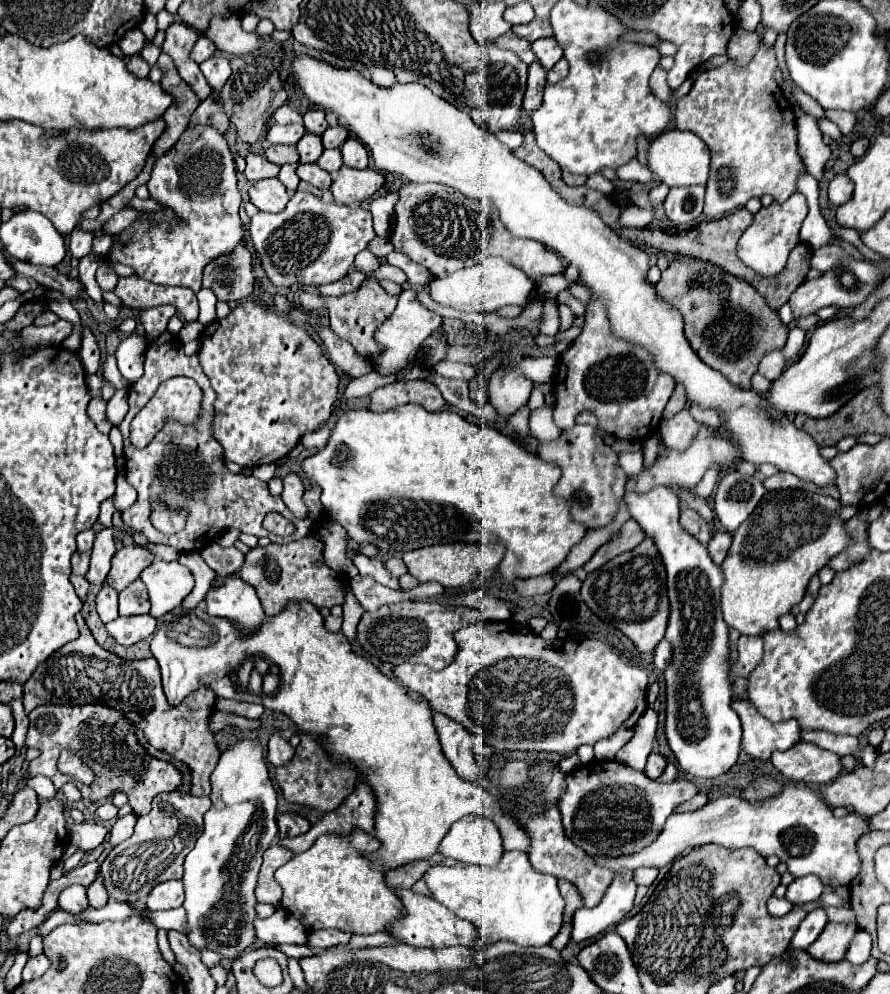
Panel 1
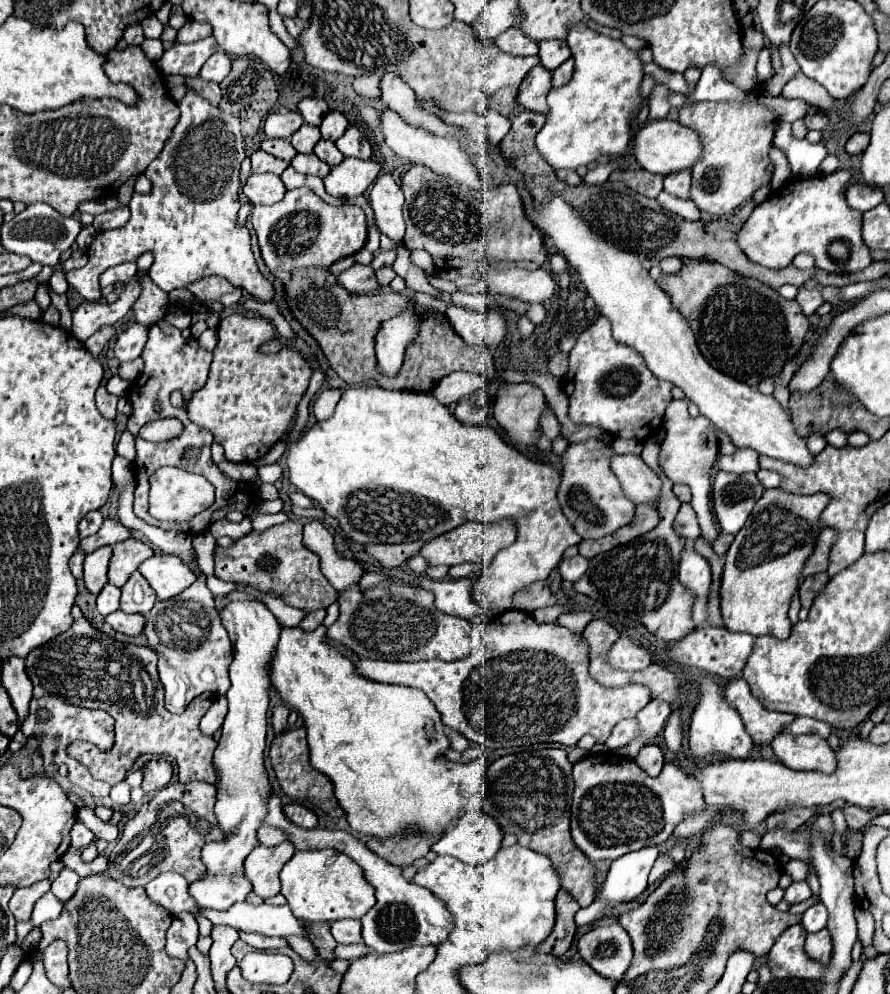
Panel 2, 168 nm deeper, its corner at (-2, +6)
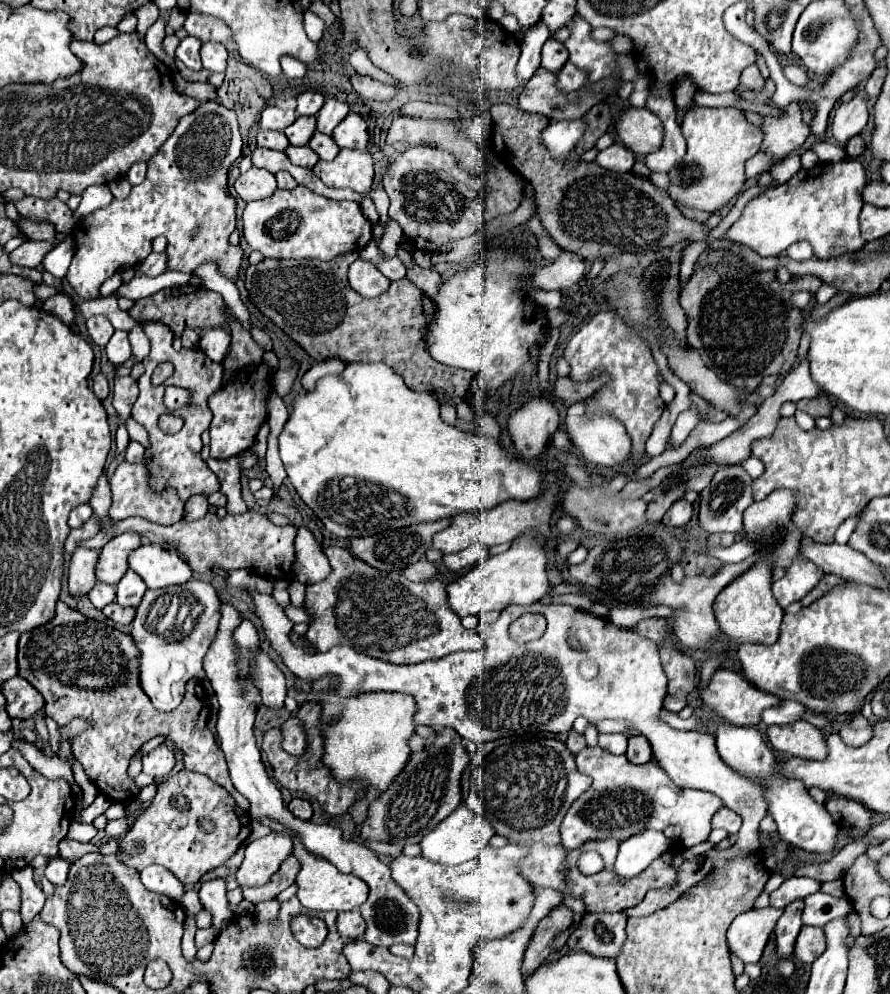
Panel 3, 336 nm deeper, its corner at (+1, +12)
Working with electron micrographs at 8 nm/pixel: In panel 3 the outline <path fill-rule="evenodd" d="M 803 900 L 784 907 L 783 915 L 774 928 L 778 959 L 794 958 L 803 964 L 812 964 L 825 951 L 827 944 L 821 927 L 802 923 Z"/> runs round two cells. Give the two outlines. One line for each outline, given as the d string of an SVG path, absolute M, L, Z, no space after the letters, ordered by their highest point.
M803 900L793 901L793 903L784 907L783 915L775 925L773 934L778 959L793 958L797 936L804 926L804 923L802 923L803 908Z
M802 926L794 945L793 958L803 964L812 964L827 947L825 933L821 927Z

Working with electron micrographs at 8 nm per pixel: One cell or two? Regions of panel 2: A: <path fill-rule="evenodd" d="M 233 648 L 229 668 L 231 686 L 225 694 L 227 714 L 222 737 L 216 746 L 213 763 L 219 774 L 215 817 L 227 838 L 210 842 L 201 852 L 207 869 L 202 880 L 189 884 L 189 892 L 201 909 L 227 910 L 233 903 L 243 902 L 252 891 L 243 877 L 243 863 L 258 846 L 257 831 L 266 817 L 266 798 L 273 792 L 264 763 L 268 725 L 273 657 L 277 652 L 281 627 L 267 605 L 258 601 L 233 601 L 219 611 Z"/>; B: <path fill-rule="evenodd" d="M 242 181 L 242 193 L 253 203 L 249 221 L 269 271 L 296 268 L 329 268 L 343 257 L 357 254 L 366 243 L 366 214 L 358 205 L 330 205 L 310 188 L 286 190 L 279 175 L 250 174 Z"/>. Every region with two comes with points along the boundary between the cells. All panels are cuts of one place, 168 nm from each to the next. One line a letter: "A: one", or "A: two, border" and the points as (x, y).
A: one
B: two, border (286, 190), (282, 198), (276, 202), (269, 205), (259, 203), (253, 205)

